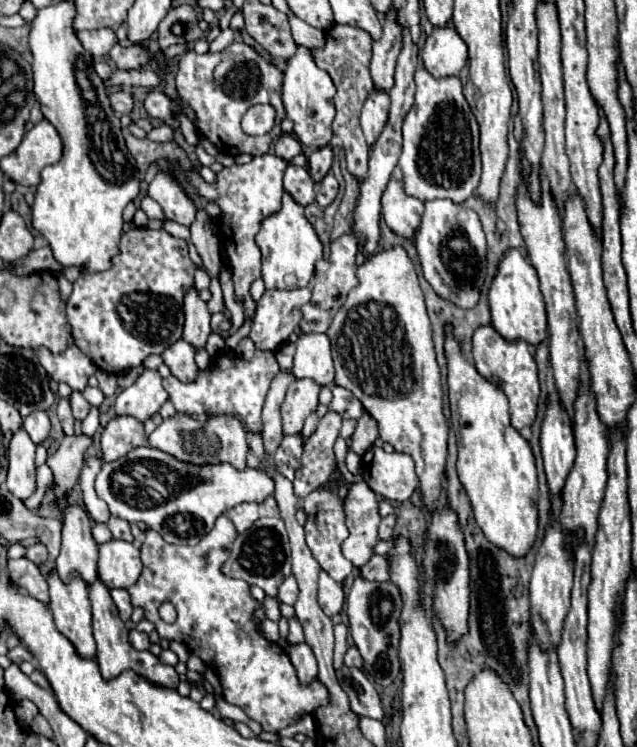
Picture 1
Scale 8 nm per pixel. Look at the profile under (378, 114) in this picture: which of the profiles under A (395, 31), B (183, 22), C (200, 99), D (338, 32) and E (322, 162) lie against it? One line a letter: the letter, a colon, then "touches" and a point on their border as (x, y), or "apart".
A: touches (381, 88)
B: apart
C: apart
D: touches (359, 119)
E: apart

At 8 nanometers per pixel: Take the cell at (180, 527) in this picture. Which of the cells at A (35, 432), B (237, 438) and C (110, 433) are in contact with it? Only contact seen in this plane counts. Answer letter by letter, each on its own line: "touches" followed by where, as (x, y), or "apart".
A: apart
B: touches (195, 463)
C: touches (126, 454)

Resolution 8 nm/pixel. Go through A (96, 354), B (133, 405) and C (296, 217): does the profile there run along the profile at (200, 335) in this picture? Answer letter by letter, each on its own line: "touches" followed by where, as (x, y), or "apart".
A: touches (183, 311)
B: apart
C: apart

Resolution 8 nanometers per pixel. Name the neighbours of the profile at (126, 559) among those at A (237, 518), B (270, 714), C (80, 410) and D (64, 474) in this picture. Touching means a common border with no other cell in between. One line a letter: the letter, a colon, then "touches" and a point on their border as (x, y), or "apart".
A: apart
B: touches (141, 569)
C: apart
D: apart

